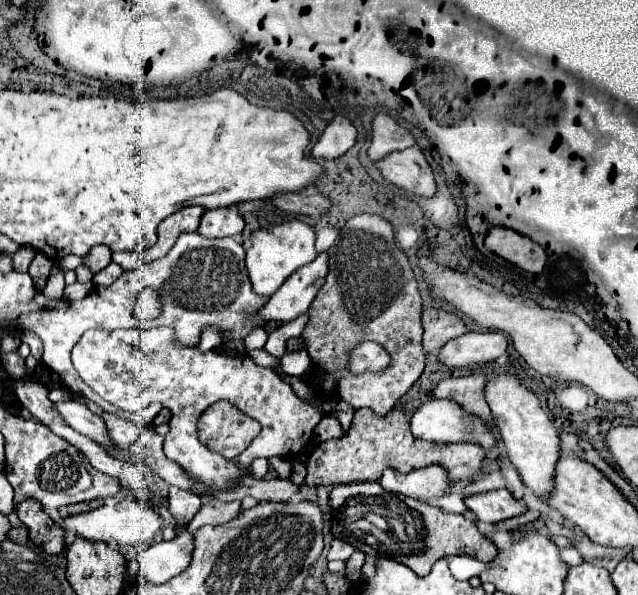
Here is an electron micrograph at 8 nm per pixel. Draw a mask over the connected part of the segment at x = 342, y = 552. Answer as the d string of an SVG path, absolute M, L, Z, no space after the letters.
M335 539L333 541L333 547L329 551L329 559L343 559L343 561L347 561L353 551L355 551L353 545L349 545L349 543L341 541L341 539Z

